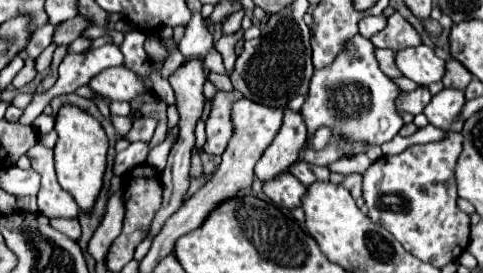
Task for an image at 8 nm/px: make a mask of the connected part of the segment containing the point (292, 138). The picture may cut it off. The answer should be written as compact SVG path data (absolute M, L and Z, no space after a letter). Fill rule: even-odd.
M285 108L283 128L279 130L279 136L275 136L271 146L263 152L261 160L257 162L255 176L261 182L269 182L289 172L291 164L295 164L301 158L305 138L307 130L303 118L299 116L299 112L291 112L289 108Z

